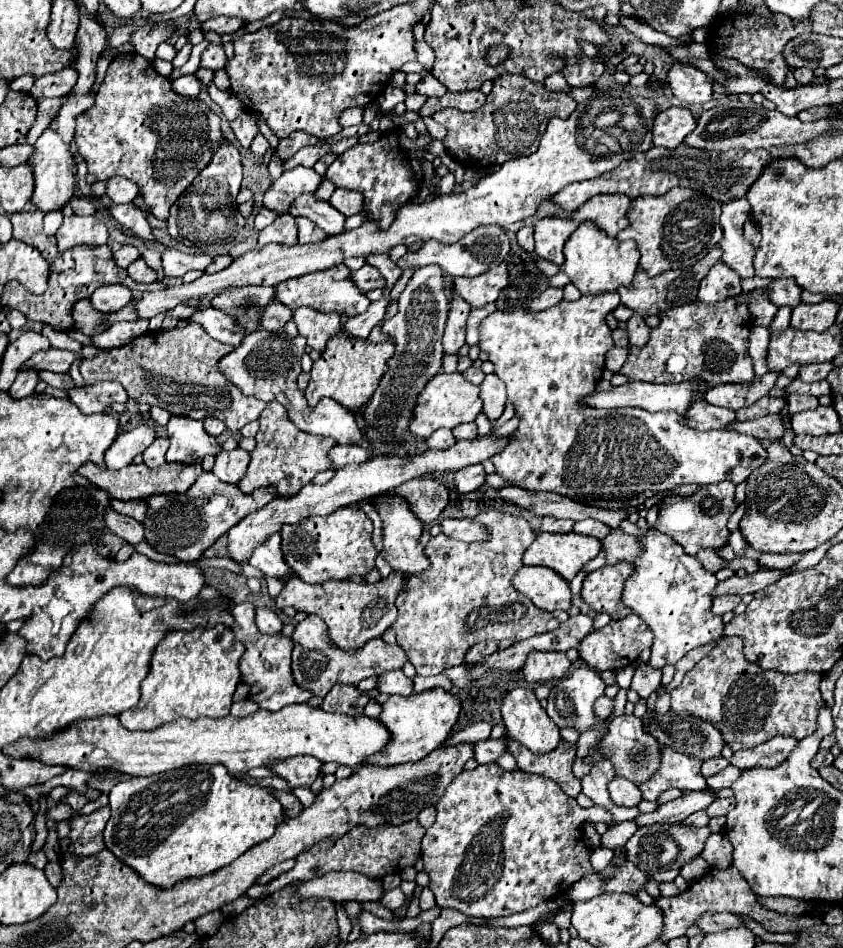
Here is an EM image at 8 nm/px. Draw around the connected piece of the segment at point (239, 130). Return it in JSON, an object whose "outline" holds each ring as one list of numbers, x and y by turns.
{"outline":[[244,111,242,115,238,115,238,117,230,123,230,127,232,127,232,131,234,131,236,139,240,141,240,145,242,145,242,147,246,147,246,149,252,145,254,137,260,133,258,123,254,121,254,115,252,115,252,113,248,113,248,111]]}

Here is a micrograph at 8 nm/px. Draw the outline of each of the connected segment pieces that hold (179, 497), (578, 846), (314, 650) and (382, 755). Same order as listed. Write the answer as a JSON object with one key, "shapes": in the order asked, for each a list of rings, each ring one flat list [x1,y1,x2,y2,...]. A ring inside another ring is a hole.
{"shapes":[[[202,473,186,493,166,493,146,497,148,513,142,521,146,529,146,543,158,553,178,557,182,563,196,563,208,547,212,547,224,533,240,523,248,513,272,501,272,489,256,489,250,497,242,497,236,485,220,481,212,473]],[[496,763,478,765,456,775,436,803,436,811,436,823,426,829,422,839,424,873,430,877,428,889,434,893,438,907,450,907,464,915,486,919,508,917,532,909,542,901,562,897,576,881,594,873,590,849,582,843,582,825,586,821,603,822,608,827,617,824,604,807,580,807,554,781,520,769,506,771]],[[308,615,304,621,296,623,290,639,294,641,294,651,292,651,294,681,318,697,324,697,328,693,328,689,332,689,332,685,336,685,336,683,356,685,366,677,374,677,374,675,380,675,380,673,386,673,392,669,400,669,408,659,406,653,398,645,388,645,380,637,370,639,358,651,342,651,330,641,324,621,316,615]],[[444,689,412,693,408,697,390,695,388,701,382,703,382,711,378,715,378,721,390,733,390,741,380,753,370,755,364,763,390,767,390,765,400,765,400,763,420,761,422,757,426,757,428,753,438,749,448,739,448,735,458,719,458,713,460,713,458,697]]]}

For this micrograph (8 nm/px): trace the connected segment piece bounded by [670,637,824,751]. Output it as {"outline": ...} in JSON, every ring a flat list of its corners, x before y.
{"outline":[[724,637,702,661,694,665,690,673,686,673,682,683,670,693,672,711,686,711,694,717,712,723,722,733,722,739,732,747,732,751,756,747,774,735,792,735,794,739,804,739,816,731,818,709,824,705,818,689,820,679,820,673,788,675,778,671,764,671,758,665,752,665,744,659,740,637]]}

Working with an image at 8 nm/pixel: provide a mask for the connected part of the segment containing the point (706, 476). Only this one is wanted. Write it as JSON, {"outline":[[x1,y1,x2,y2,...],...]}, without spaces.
{"outline":[[608,293,608,297,580,297,574,303,560,301,544,311,496,311,482,321,480,351,490,355,490,361,496,365,496,375,506,383,508,403,522,415,510,445,490,459,496,473,524,489,552,491,600,509,638,507,646,499,690,483,710,485,730,479,734,485,740,485,746,481,750,473,766,461,766,449,754,437,724,429,688,429,680,425,680,415,670,411,650,413,646,409,594,409,582,405,582,399,592,393,600,381,604,353,614,347,606,315,614,311,618,303,618,293]]}

